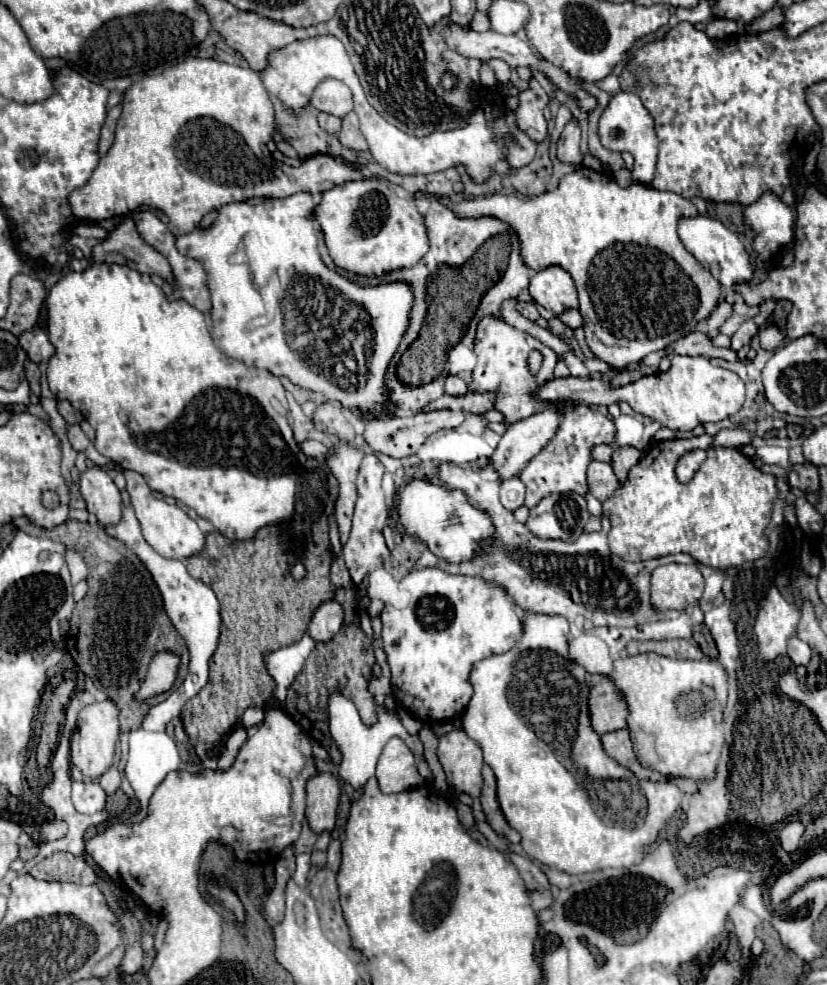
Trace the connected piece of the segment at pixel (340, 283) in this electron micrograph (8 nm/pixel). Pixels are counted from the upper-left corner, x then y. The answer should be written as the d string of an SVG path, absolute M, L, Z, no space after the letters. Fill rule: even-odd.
M295 193L287 199L266 201L267 205L251 205L246 201L223 205L219 209L219 219L215 221L211 229L207 231L197 229L177 239L177 249L183 255L203 261L207 269L207 285L211 293L210 332L212 338L215 337L215 345L219 345L221 351L231 355L227 357L233 357L245 365L249 364L247 367L267 369L277 377L291 379L295 385L303 389L323 393L325 399L335 399L351 411L355 409L371 411L373 419L381 419L383 403L387 401L383 377L385 377L389 359L397 351L399 341L407 329L409 309L413 305L411 287L407 283L361 287L337 275L335 271L327 269L317 251L319 229L317 229L317 223L313 221L315 203L309 193ZM243 243L245 243L245 255L247 255L249 267L245 265ZM249 269L251 269L253 281L249 277ZM273 273L281 275L281 281L283 281L283 289L285 289L283 309L280 305L283 290L278 276L271 277ZM251 321L252 327L256 328L253 329L253 333L247 331L247 325Z

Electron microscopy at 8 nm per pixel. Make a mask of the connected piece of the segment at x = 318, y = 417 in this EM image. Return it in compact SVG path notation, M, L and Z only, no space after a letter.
M327 401L323 405L317 407L315 415L313 415L313 423L319 431L323 433L331 433L343 441L353 441L355 439L355 431L351 427L351 423L347 421L343 407L339 403Z

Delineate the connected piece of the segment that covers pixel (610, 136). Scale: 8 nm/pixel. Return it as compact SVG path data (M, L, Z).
M617 93L609 101L609 105L603 109L599 117L599 129L597 129L599 141L609 151L629 151L635 157L635 169L633 179L637 183L649 185L655 173L657 165L657 135L653 129L653 119L649 117L649 111L641 105L641 99L635 93Z

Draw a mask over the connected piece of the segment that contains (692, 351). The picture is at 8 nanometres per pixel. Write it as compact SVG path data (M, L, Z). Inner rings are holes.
M689 333L689 335L685 335L685 337L679 339L677 343L673 343L671 353L691 355L691 357L703 355L703 357L707 357L707 359L711 359L711 357L721 357L721 359L727 359L729 362L740 360L738 356L735 355L735 351L731 351L731 349L717 349L705 333Z

